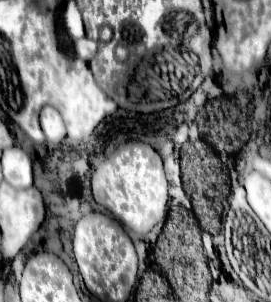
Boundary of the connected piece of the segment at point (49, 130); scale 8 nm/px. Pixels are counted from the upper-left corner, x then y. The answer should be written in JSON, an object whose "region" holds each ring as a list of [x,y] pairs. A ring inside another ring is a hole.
{"region":[[[44,107],[40,111],[40,125],[50,143],[60,143],[66,137],[66,127],[60,113],[52,107]]]}

